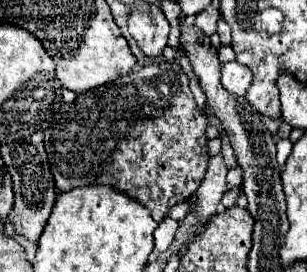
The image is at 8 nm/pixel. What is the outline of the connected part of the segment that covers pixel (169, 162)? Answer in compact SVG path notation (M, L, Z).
M154 62L140 70L134 70L126 76L116 78L94 90L76 94L72 102L62 104L62 130L56 134L56 126L44 130L46 154L52 168L54 184L60 192L90 186L90 184L108 184L124 192L128 198L144 204L156 222L162 222L168 216L168 210L184 200L190 200L206 174L208 168L208 148L206 148L206 114L196 106L194 96L188 86L188 76L182 66L176 62Z

